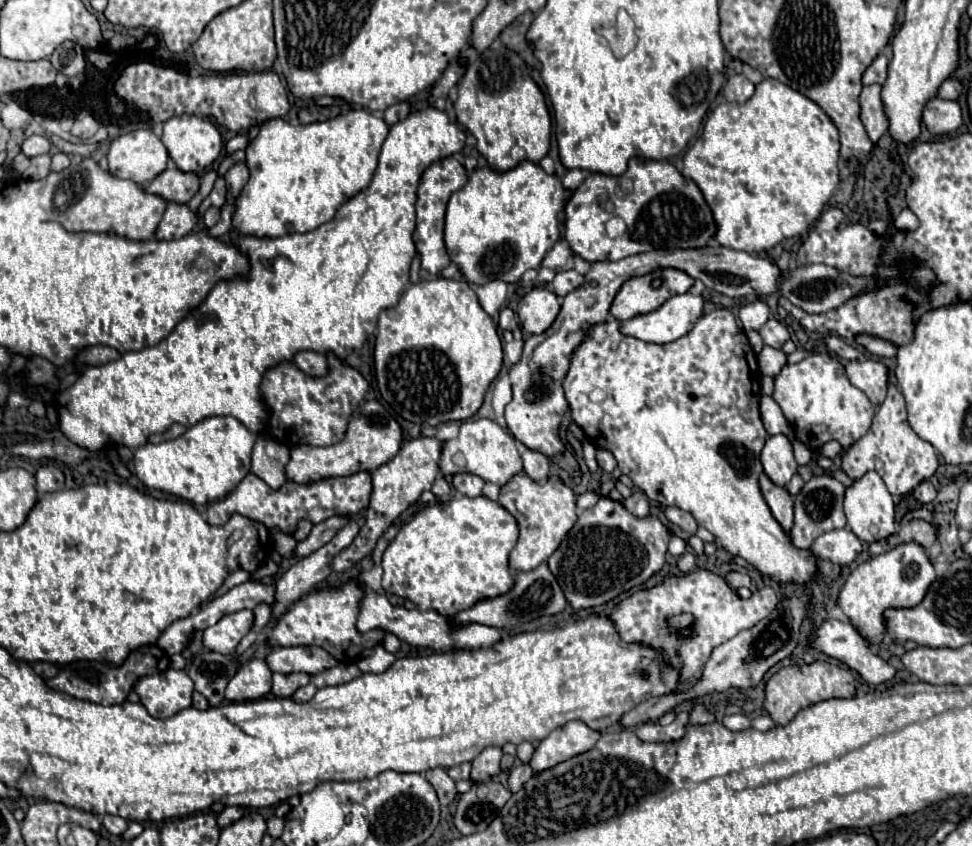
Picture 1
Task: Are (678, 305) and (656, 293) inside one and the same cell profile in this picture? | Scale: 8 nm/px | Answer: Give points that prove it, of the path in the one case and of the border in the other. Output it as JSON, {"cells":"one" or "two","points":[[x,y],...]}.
{"cells":"two","points":[[621,322],[659,309],[674,295],[683,295],[692,291]]}

